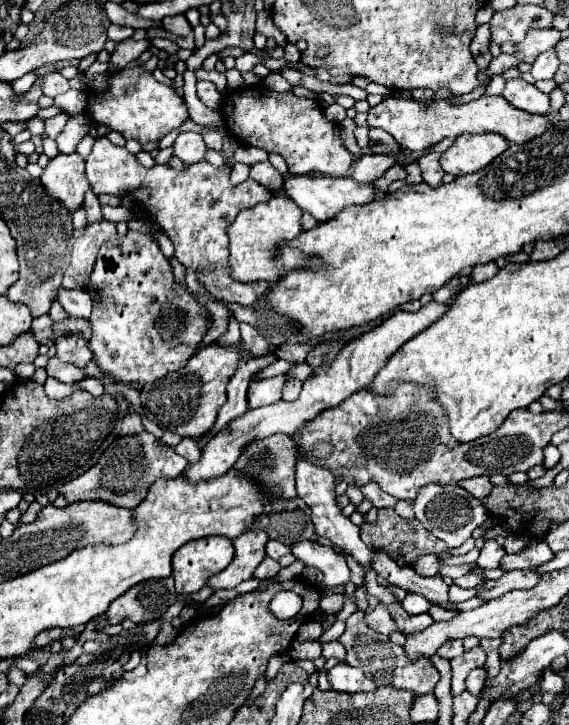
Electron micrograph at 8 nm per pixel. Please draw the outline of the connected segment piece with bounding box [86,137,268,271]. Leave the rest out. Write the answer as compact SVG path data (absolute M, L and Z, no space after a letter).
M106 137L96 139L92 153L86 159L86 175L96 195L130 195L140 201L158 227L170 237L176 249L176 259L190 269L208 271L210 265L226 265L228 235L226 229L238 211L254 207L268 199L266 187L246 179L238 187L230 185L230 169L214 167L208 161L188 165L186 171L174 171L168 165L152 169L142 167L126 147L112 145Z

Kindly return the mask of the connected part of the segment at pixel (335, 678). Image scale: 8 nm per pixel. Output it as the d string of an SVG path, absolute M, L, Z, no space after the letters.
M338 663L328 671L328 681L334 691L358 693L358 691L374 691L376 683L368 679L358 667L350 667L348 663Z

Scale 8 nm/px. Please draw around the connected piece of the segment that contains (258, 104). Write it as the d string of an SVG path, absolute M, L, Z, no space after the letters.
M254 87L254 89L242 89L238 93L232 93L228 105L222 111L224 111L226 127L234 135L234 139L248 143L252 147L260 147L268 153L280 153L292 175L320 173L320 175L330 175L330 177L344 177L344 175L348 175L348 169L354 163L354 155L344 147L344 143L340 139L340 125L328 121L324 115L322 103L318 103L314 99L296 97L292 91L276 93L266 87Z

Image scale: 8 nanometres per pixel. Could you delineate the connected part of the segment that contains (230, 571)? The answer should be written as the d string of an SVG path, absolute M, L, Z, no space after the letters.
M248 531L236 539L232 539L234 549L236 549L232 563L218 575L210 577L208 585L212 585L216 591L218 589L234 589L242 581L250 579L254 569L266 557L266 553L264 553L266 541L268 541L266 531Z

